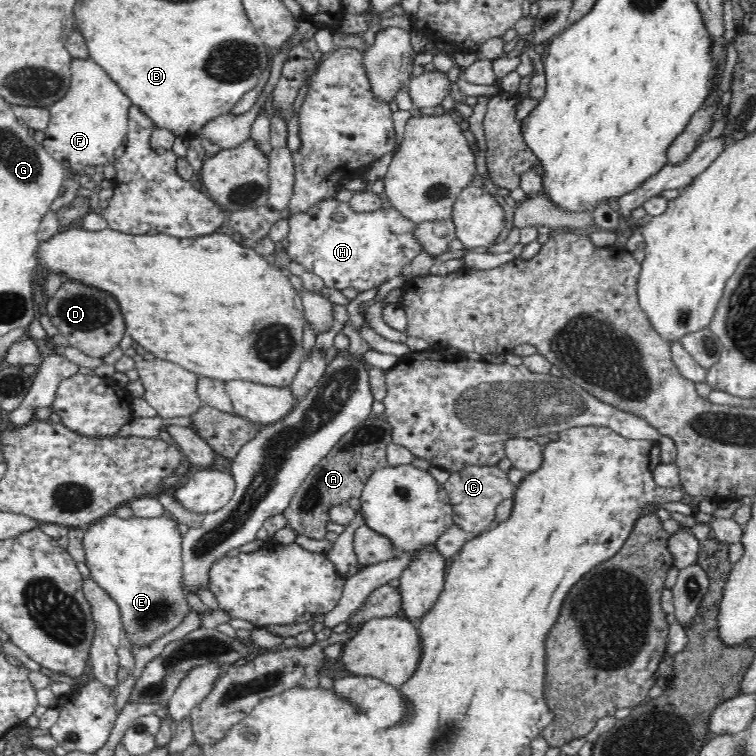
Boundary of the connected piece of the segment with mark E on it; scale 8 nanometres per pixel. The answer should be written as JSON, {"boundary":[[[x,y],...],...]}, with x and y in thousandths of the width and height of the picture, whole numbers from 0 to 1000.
{"boundary":[[[147,680],[110,700],[110,743],[124,770],[156,800],[161,852],[171,857],[198,854],[253,810],[241,775],[239,714],[234,692],[221,684],[163,688]]]}

